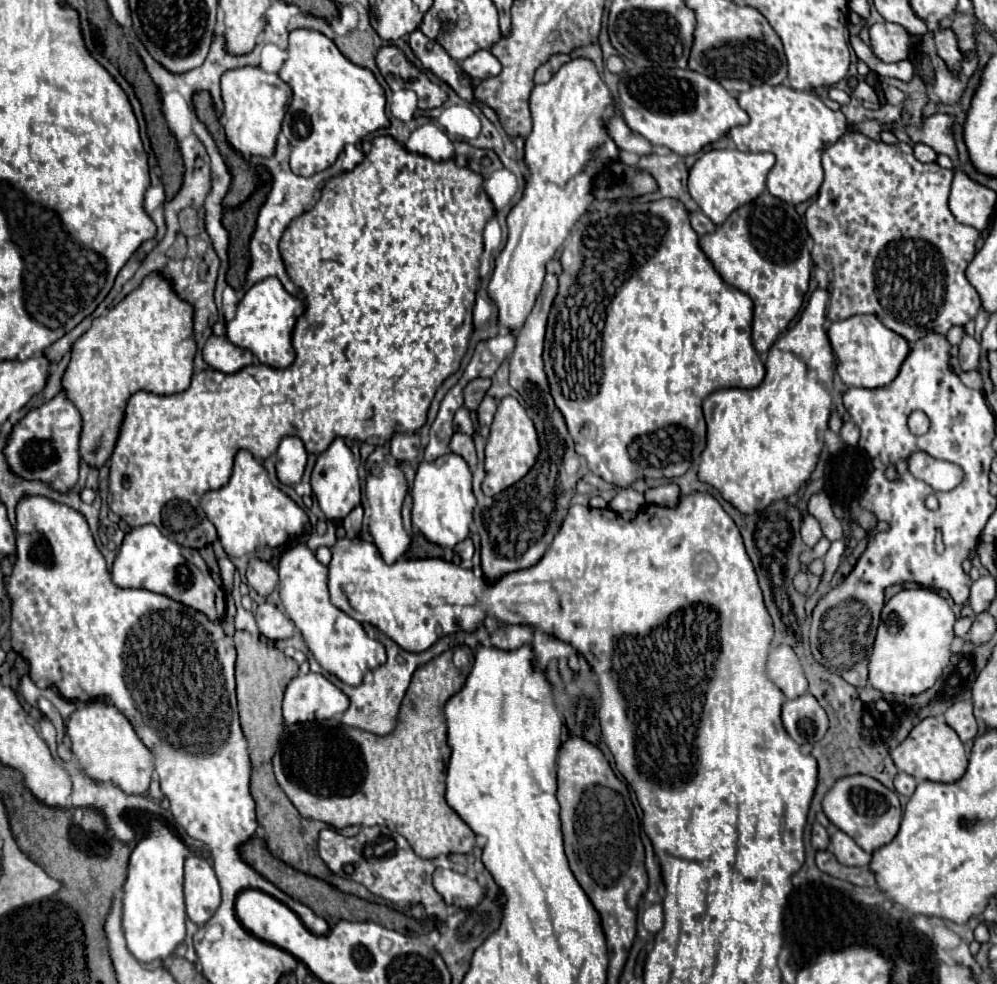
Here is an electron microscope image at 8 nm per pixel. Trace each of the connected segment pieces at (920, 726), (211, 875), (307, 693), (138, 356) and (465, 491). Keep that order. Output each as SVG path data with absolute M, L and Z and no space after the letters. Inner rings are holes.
M925 717L921 723L917 723L911 729L911 733L891 751L891 757L899 771L913 775L917 781L929 779L929 781L953 783L967 769L967 753L963 741L943 719L937 717Z
M197 855L185 861L185 905L187 917L199 927L205 925L221 903L221 891L213 867Z
M319 673L295 677L285 691L283 717L289 723L329 719L349 707L349 697Z
M153 271L143 279L143 283L131 291L123 301L119 301L107 315L95 317L91 327L73 343L71 363L63 375L63 389L79 409L83 417L81 431L81 459L91 467L101 467L113 453L119 425L125 415L127 399L139 389L157 395L181 393L189 387L193 375L193 359L197 353L197 343L193 335L193 305L177 297L173 281Z
M447 453L435 461L421 461L413 481L413 525L433 543L441 547L455 547L469 537L469 525L473 523L473 509L477 499L471 491L471 469L467 461L457 453Z

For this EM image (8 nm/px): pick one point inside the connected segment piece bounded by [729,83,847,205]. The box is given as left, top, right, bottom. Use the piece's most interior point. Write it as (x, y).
(796, 126)

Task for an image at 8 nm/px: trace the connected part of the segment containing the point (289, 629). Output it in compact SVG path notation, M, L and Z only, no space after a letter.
M261 603L255 611L255 619L257 619L257 627L263 635L267 635L269 639L277 641L277 639L287 639L293 635L295 625L293 621L279 611L277 605L273 603Z

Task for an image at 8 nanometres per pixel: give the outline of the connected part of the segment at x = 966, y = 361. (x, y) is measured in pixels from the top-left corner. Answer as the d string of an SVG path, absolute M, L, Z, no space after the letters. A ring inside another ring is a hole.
M965 335L961 345L959 345L959 363L961 363L961 369L963 371L977 369L979 353L981 353L981 347L979 347L977 339L971 337L971 335Z

